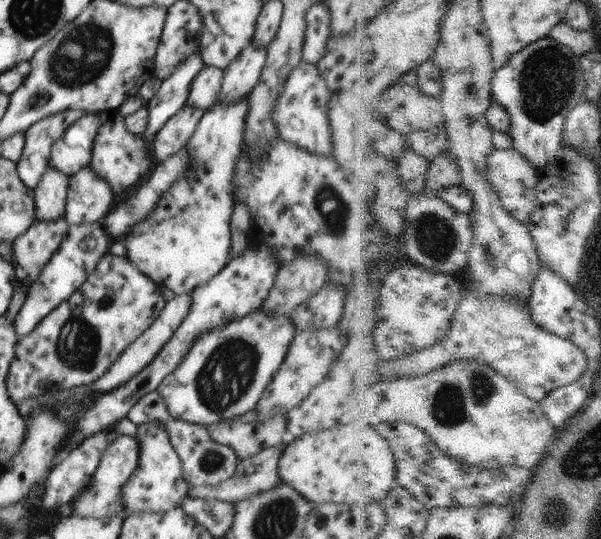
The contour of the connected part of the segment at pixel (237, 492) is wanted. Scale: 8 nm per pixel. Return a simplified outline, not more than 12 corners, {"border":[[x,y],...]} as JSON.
{"border":[[289,444],[239,461],[222,484],[191,487],[199,499],[236,504],[280,483]]}

